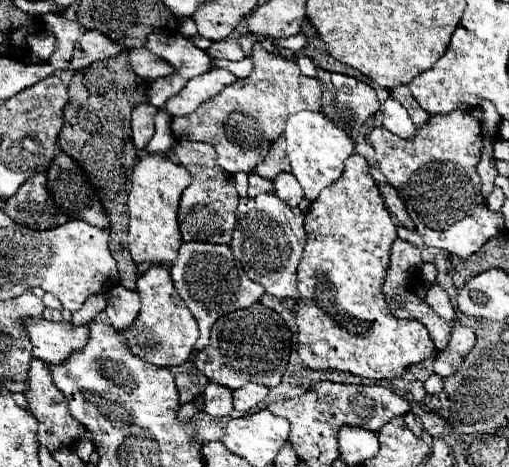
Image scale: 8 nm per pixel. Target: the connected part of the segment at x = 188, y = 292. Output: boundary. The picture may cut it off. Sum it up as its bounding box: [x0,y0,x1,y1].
[171,242,263,350]

